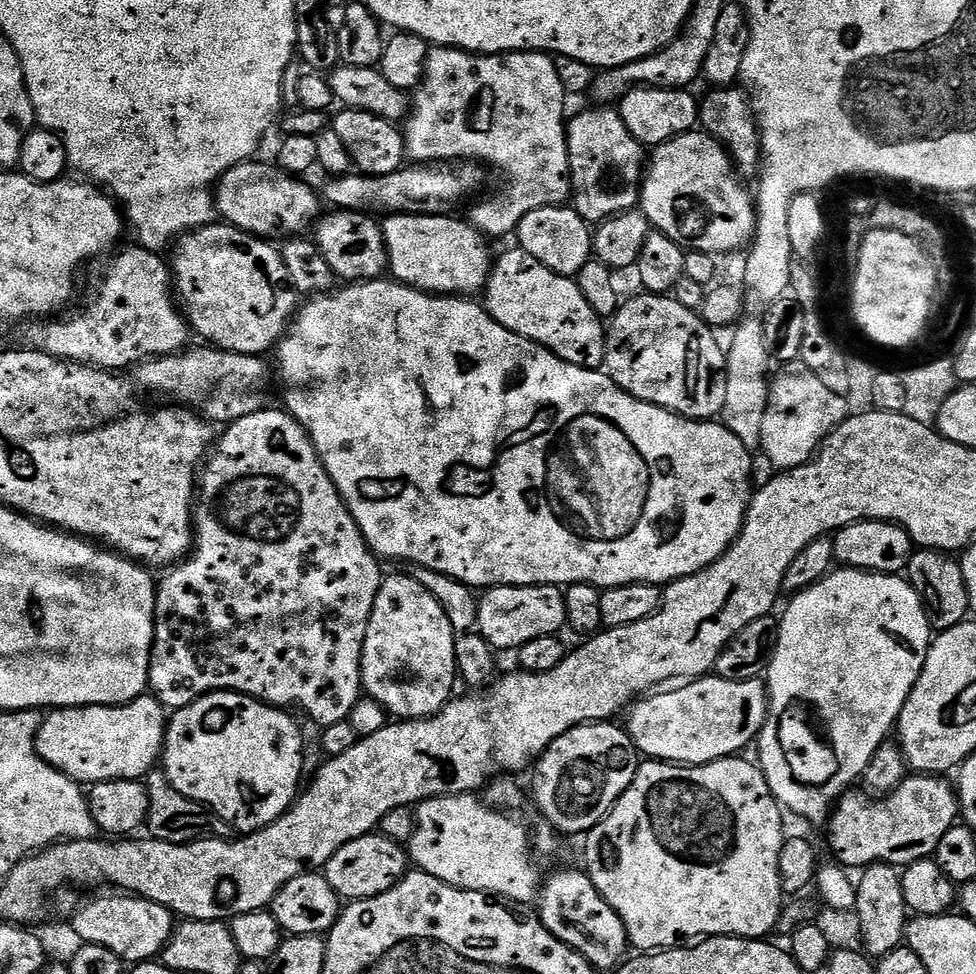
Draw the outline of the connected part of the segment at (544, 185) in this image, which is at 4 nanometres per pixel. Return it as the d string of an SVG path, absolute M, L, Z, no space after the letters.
M432 46L428 49L428 57L424 63L424 77L416 85L410 96L410 111L403 125L404 150L409 161L417 165L435 164L437 162L479 162L489 169L497 168L504 175L505 184L497 190L496 196L476 204L472 208L470 223L483 232L485 237L508 236L519 229L522 218L539 208L555 208L569 203L572 195L572 171L568 157L568 133L566 131L566 115L564 116L564 80L556 69L557 61L551 55L542 52L499 52L486 56L474 52L464 52L461 48L442 48Z

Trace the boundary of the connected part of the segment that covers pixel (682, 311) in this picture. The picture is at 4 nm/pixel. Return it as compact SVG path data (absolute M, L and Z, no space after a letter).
M639 294L633 300L625 299L615 316L611 317L606 328L604 338L604 363L606 374L624 392L628 392L634 398L642 402L650 402L659 408L665 408L684 416L688 420L711 420L715 421L721 415L724 403L726 402L726 380L727 380L727 355L725 349L716 341L717 333L709 325L700 319L693 309L682 306L676 299L668 294Z

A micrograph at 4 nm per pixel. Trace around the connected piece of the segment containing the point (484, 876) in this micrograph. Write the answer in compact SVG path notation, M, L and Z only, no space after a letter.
M465 794L462 796L435 796L433 800L421 800L415 805L414 808L416 814L416 829L414 830L414 838L406 846L406 851L410 857L411 863L415 865L417 869L426 874L430 874L434 878L438 878L442 882L446 882L450 886L455 888L461 888L467 892L486 892L490 896L495 896L497 898L503 898L508 902L515 902L520 906L528 906L528 904L537 899L538 893L542 887L542 875L536 869L536 864L532 861L532 856L534 857L534 848L530 843L530 832L523 828L516 820L511 820L511 815L505 814L500 810L493 810L479 795L476 794Z

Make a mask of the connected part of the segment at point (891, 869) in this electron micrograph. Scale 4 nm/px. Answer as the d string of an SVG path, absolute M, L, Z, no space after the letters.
M870 864L859 873L855 881L856 906L854 911L861 922L861 942L863 951L869 957L879 958L890 954L890 950L901 947L906 940L906 929L910 913L906 898L902 894L902 872L899 867L890 864Z

